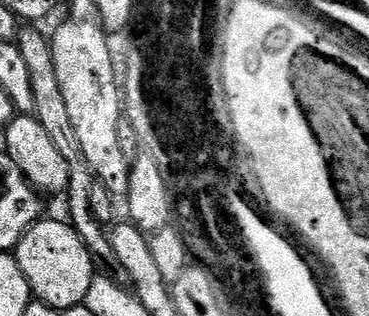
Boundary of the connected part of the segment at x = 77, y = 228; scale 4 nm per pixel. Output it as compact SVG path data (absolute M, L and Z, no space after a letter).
M21 28L18 44L22 51L22 59L30 71L30 87L34 87L34 107L36 108L34 116L38 119L38 123L42 123L46 135L50 135L54 147L58 147L62 159L66 159L68 164L66 198L68 197L69 218L67 217L67 220L70 222L72 230L82 239L99 276L125 287L131 286L130 275L126 273L126 267L122 267L118 255L114 255L109 230L96 218L92 210L90 195L98 182L96 176L92 174L92 169L86 163L86 155L82 155L82 143L78 143L78 134L74 132L74 122L66 111L66 98L62 96L62 86L58 83L54 59L52 58L52 42L47 36L43 37L36 29L39 28Z

